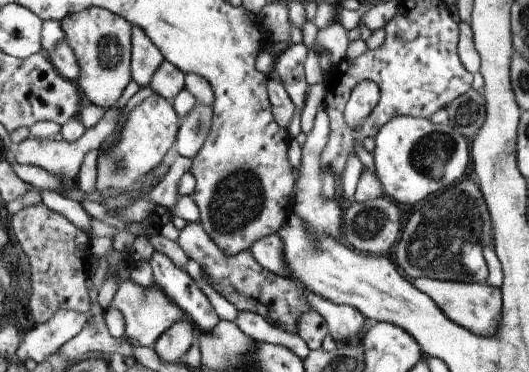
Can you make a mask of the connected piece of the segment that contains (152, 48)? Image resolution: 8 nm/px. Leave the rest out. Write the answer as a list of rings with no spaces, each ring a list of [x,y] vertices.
[[[134,25],[134,37],[132,37],[132,77],[140,87],[148,87],[154,73],[162,67],[164,61],[168,61],[158,45],[144,33],[144,29]]]

